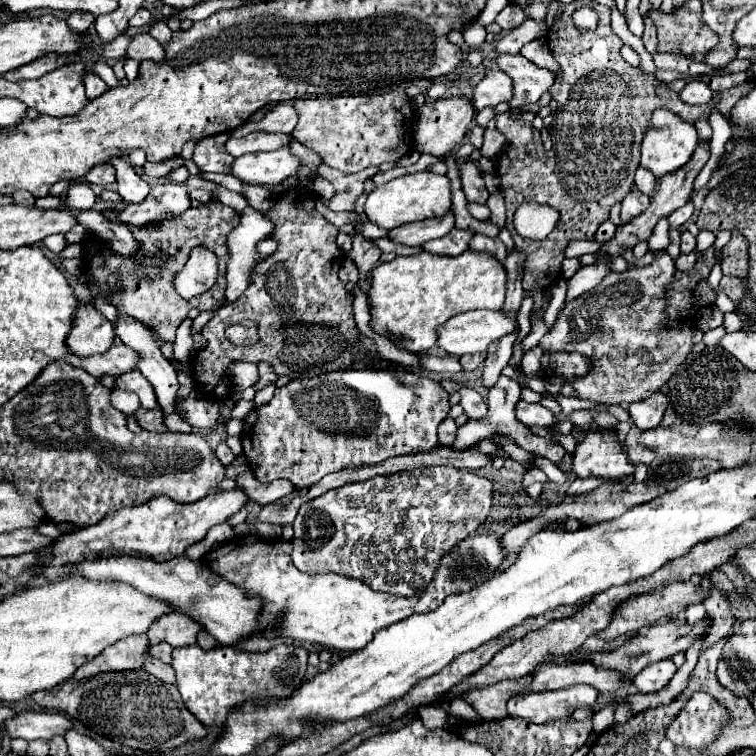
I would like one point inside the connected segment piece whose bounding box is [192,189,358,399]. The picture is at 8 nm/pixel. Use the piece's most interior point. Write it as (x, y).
(304, 315)

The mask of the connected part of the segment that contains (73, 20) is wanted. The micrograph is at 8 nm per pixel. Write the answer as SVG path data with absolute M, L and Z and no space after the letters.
M76 11L66 19L66 23L68 23L68 27L74 29L76 33L86 33L94 24L95 20L95 17L88 12Z

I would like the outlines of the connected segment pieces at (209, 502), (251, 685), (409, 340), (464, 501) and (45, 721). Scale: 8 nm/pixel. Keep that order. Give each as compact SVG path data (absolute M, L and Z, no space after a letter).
M236 485L230 491L218 489L216 493L206 495L202 501L196 501L194 505L178 505L178 501L170 501L168 496L161 495L152 497L150 501L146 501L146 505L118 509L118 513L106 515L96 525L60 535L50 547L54 557L46 567L44 575L48 581L58 581L62 575L68 573L66 569L62 569L64 565L80 559L92 559L94 555L124 553L134 557L150 557L154 561L168 561L170 557L184 555L186 547L196 541L202 541L210 527L226 523L228 517L238 513L250 501L252 499L246 495L246 491Z
M184 645L172 651L176 685L188 711L208 727L222 727L226 713L250 699L288 697L306 675L308 651L296 645L276 645L266 653L248 653L234 647L214 647L206 653L200 645Z
M466 251L458 257L420 253L396 257L372 269L368 291L370 327L386 339L398 339L398 347L410 353L426 353L436 345L438 325L472 309L502 309L506 271L488 253Z
M418 467L394 475L376 475L362 483L348 483L330 489L324 495L308 501L294 519L292 561L308 575L338 573L356 577L374 591L412 597L432 581L438 561L450 553L458 541L466 539L488 517L492 505L494 483L478 473L460 471L456 467Z
M22 711L4 725L10 737L22 737L26 741L32 739L48 741L54 735L64 735L70 727L72 725L64 715L46 713L46 711Z

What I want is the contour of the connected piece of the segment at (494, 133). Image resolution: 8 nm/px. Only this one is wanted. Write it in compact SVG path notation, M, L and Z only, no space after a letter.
M485 129L484 143L480 150L483 157L493 159L498 157L506 147L506 138L497 129Z

